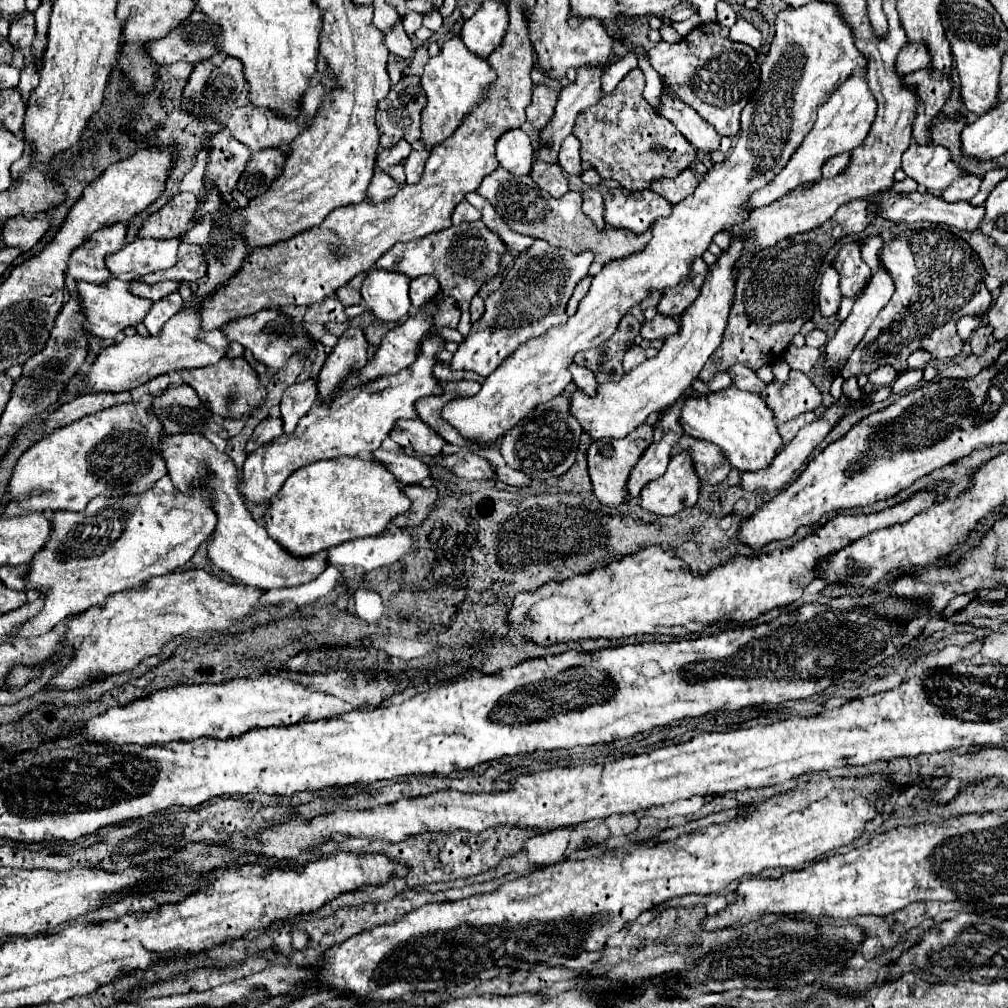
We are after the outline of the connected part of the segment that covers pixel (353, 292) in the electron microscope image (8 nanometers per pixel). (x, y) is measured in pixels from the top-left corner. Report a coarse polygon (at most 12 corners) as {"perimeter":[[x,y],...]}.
{"perimeter":[[361,273],[335,295],[343,305],[361,303],[361,283],[369,273]]}

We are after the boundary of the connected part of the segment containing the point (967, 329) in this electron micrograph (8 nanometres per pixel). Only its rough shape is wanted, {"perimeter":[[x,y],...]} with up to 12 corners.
{"perimeter":[[965,315],[957,323],[961,339],[981,325],[983,315]]}

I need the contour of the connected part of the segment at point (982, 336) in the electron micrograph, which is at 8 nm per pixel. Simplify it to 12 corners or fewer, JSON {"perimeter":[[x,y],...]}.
{"perimeter":[[991,325],[981,327],[971,335],[969,343],[975,355],[985,351]]}

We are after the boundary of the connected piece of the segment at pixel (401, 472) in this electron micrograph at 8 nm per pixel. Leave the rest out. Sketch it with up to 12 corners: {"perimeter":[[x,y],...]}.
{"perimeter":[[377,449],[373,459],[387,465],[401,485],[421,483],[431,469],[417,457]]}

